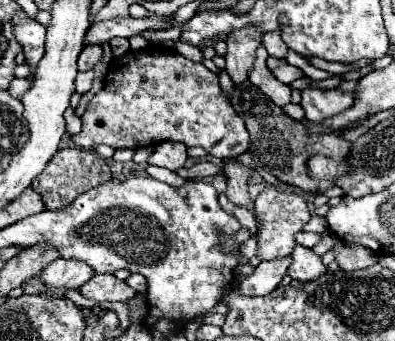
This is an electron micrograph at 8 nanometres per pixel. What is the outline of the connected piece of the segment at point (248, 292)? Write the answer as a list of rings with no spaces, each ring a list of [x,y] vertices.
[[[292,256],[278,258],[278,260],[264,260],[260,266],[256,266],[252,276],[244,278],[238,284],[240,294],[242,296],[266,296],[280,284],[290,264],[292,264]]]

